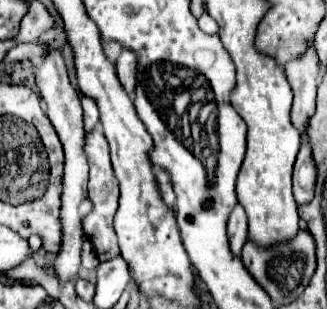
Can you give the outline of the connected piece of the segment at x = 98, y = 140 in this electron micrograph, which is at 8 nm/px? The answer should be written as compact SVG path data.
M94 130L92 134L88 134L86 154L88 154L88 162L90 162L88 192L90 192L90 198L92 198L92 202L94 202L94 210L84 218L84 232L86 232L88 240L92 242L96 256L100 258L100 262L104 262L104 260L108 260L108 258L120 256L118 242L116 242L116 234L114 234L114 228L112 228L112 220L114 220L114 214L116 214L116 208L118 208L120 188L118 188L116 176L114 176L114 172L112 172L108 142L106 142L106 138L104 138L104 134L102 134L100 130Z

